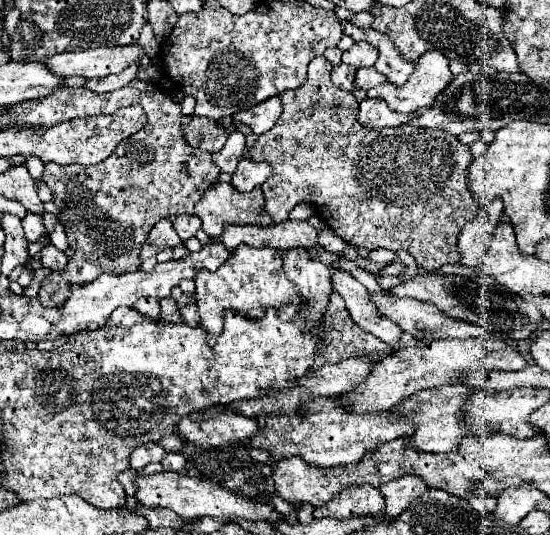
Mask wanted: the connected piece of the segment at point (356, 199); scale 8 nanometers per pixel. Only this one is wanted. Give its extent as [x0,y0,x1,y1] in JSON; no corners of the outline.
[245,56,479,270]

